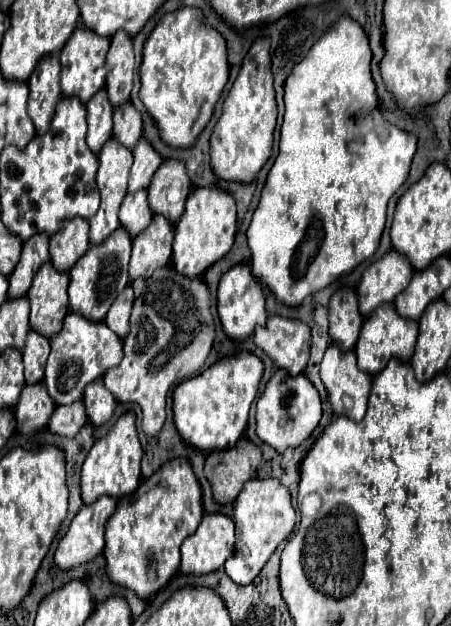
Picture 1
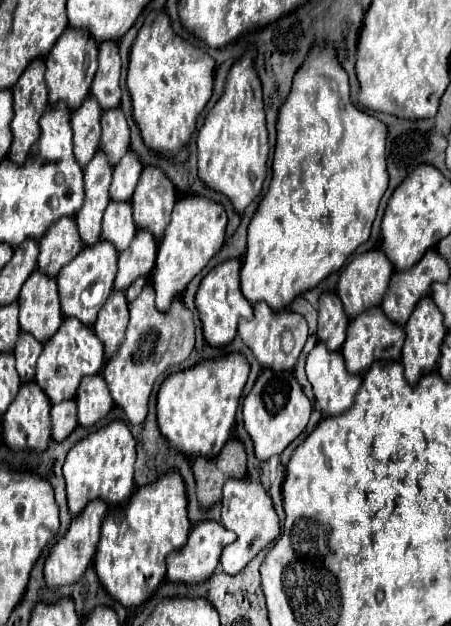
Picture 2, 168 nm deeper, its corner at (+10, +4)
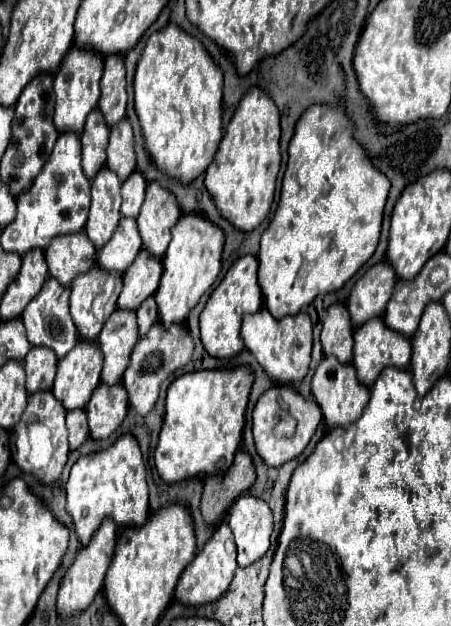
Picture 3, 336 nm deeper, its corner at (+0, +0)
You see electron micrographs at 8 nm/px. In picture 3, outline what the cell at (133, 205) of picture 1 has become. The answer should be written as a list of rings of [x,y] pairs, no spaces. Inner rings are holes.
[[[121,218],[111,240],[97,252],[97,262],[99,266],[103,266],[103,270],[119,270],[123,274],[127,266],[133,264],[139,250],[141,238],[135,220]]]

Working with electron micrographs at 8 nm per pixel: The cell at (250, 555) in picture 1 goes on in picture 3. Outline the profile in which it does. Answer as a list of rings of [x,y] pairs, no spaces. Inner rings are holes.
[[[251,494],[239,496],[229,510],[229,526],[237,542],[237,562],[241,568],[251,566],[267,552],[273,514],[265,500]]]

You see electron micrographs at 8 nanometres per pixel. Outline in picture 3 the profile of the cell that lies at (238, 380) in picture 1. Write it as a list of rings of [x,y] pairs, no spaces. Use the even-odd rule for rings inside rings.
[[[245,366],[187,372],[171,382],[165,402],[165,418],[153,456],[159,476],[167,484],[229,470],[241,444],[251,384],[253,372]]]

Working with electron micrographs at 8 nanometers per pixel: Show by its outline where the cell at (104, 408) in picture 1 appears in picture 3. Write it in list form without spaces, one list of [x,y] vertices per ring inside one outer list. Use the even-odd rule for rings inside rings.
[[[99,384],[85,408],[89,416],[91,438],[93,440],[109,438],[123,422],[127,408],[129,408],[127,392],[123,390],[121,384],[115,384],[115,386]]]

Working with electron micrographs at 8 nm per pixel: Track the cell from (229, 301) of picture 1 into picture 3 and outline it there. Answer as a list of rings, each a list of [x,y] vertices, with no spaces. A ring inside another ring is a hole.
[[[247,254],[239,258],[233,268],[225,274],[221,284],[213,290],[209,296],[201,316],[199,316],[199,330],[201,330],[201,342],[205,350],[215,356],[215,358],[233,358],[243,350],[243,340],[241,340],[241,318],[243,314],[257,312],[263,306],[263,296],[261,288],[257,282],[257,258]]]

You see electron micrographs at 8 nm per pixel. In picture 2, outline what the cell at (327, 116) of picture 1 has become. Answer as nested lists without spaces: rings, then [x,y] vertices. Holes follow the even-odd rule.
[[[313,46],[313,50],[309,50],[309,54],[307,54],[305,62],[301,64],[301,68],[295,72],[291,92],[287,94],[287,100],[281,104],[281,110],[277,112],[277,144],[275,144],[273,166],[271,166],[273,168],[271,184],[269,184],[267,194],[259,202],[259,206],[257,206],[257,210],[255,210],[251,222],[249,222],[249,228],[247,228],[247,252],[245,252],[243,266],[241,266],[241,292],[251,304],[265,302],[271,310],[287,308],[293,302],[295,296],[315,288],[329,274],[337,272],[345,264],[349,254],[353,254],[357,246],[367,242],[367,238],[371,234],[371,224],[373,224],[375,214],[377,214],[379,200],[381,200],[383,192],[387,190],[387,164],[385,164],[385,160],[387,160],[385,158],[385,154],[387,154],[387,136],[389,136],[389,130],[381,120],[357,110],[355,104],[351,102],[349,76],[343,70],[337,54],[333,54],[333,46],[323,46],[323,48]]]

